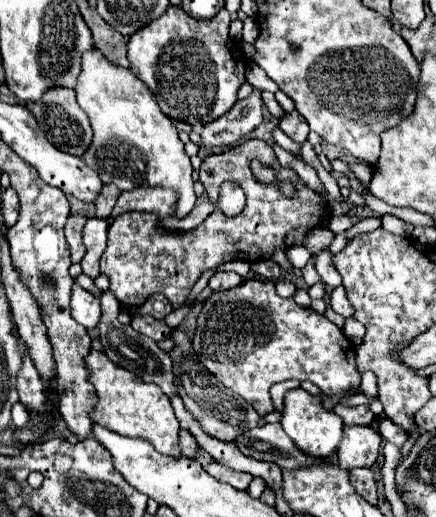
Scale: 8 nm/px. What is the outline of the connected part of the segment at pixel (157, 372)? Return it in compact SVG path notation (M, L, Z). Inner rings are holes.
M111 290L103 292L101 296L101 308L103 308L103 318L101 318L101 324L99 324L99 330L101 330L101 342L103 342L103 352L119 366L127 368L129 372L141 376L141 380L145 382L153 382L157 384L167 398L173 398L177 394L175 390L175 384L173 384L173 360L171 356L161 350L153 340L149 340L147 336L135 332L131 326L123 326L117 316L119 316L119 302L117 298L113 296Z

